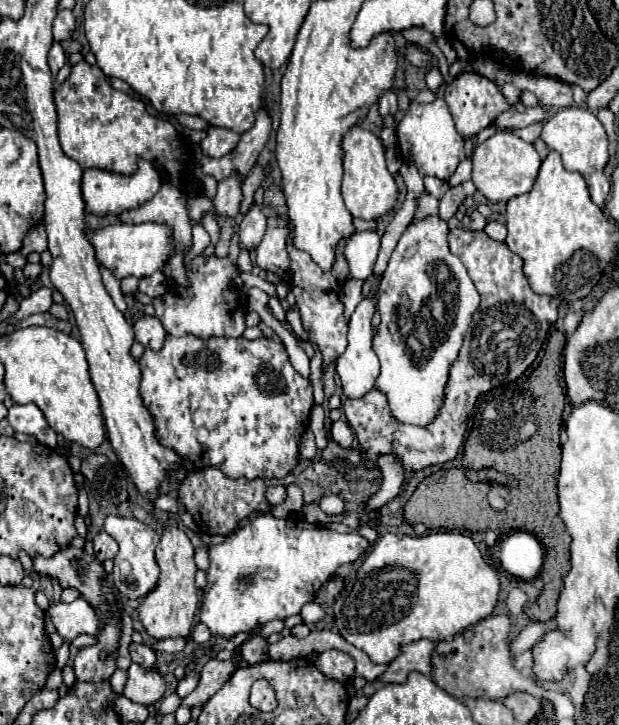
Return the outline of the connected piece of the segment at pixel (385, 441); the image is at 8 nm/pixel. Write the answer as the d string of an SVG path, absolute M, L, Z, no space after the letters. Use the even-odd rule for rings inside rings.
M456 227L448 233L448 245L450 251L464 263L470 279L480 291L480 309L474 313L460 355L450 369L444 405L428 427L404 425L392 419L388 401L378 389L372 389L360 399L346 399L342 405L344 416L358 439L360 453L368 467L376 467L376 457L390 451L400 455L406 471L420 471L430 465L444 465L452 461L464 443L466 419L472 413L476 399L502 383L516 381L532 365L552 325L556 323L558 299L536 295L530 289L522 273L522 259L512 253L506 243L490 239L484 231Z

